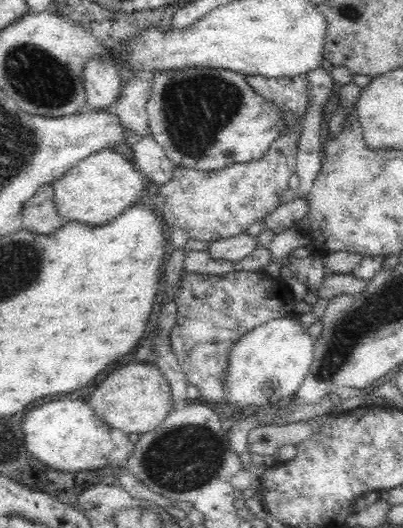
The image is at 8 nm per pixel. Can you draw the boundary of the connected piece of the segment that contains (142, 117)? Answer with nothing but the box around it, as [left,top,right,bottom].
[113,79,152,139]

